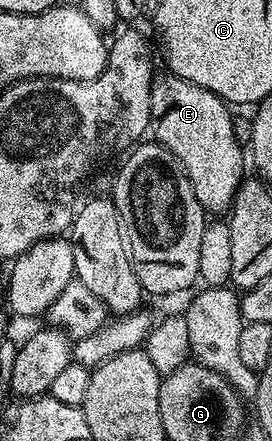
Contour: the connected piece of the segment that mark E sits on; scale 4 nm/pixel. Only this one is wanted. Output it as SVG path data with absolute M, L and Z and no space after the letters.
M164 74L165 76L158 75L154 79L153 85L151 86L151 114L149 115L151 121L151 132L154 136L156 143L162 144L174 158L181 163L181 168L185 172L185 177L191 182L191 190L195 190L195 198L199 202L199 206L205 209L206 213L209 214L225 214L232 209L233 199L235 194L239 190L242 180L246 179L247 172L245 172L245 164L247 168L247 156L241 153L241 144L237 141L237 132L233 129L233 116L231 113L230 105L226 104L224 100L220 100L215 94L211 94L211 90L207 90L203 86L198 84L192 84L187 82L183 78L174 76L172 74Z

